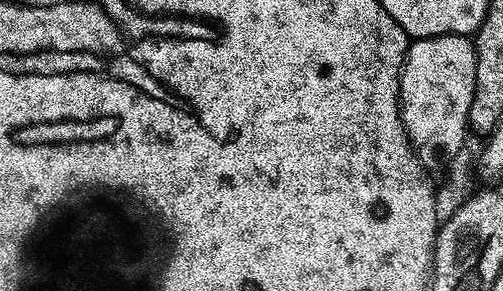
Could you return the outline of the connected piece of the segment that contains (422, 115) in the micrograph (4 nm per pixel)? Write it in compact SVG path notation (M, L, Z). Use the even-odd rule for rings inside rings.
M440 35L410 42L401 70L401 123L422 163L441 163L460 153L465 131L470 130L476 68L477 48L470 36Z

